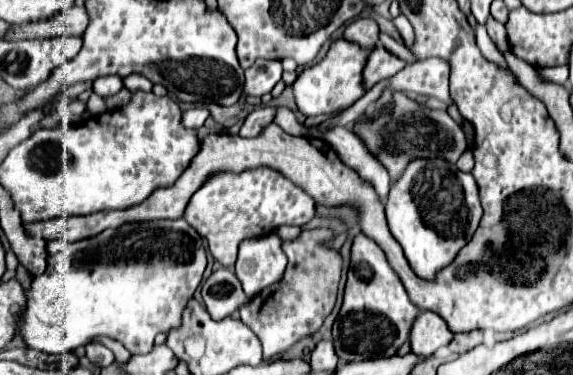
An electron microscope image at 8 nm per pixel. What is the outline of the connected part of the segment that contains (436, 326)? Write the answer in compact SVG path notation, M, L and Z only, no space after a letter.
M421 311L411 325L409 337L415 355L431 357L441 345L447 345L453 339L453 333L439 315L433 311Z

